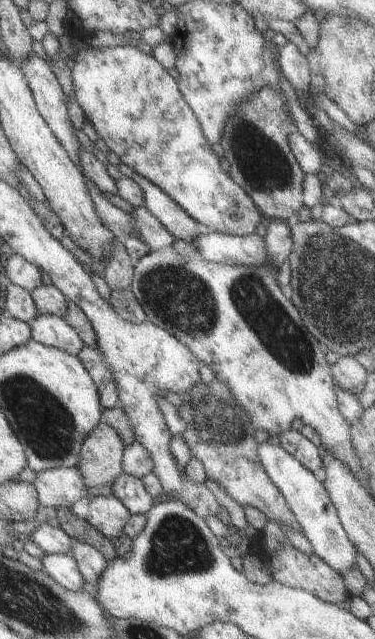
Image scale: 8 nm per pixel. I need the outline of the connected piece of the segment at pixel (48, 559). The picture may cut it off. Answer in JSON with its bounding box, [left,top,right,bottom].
[40,554,85,591]

